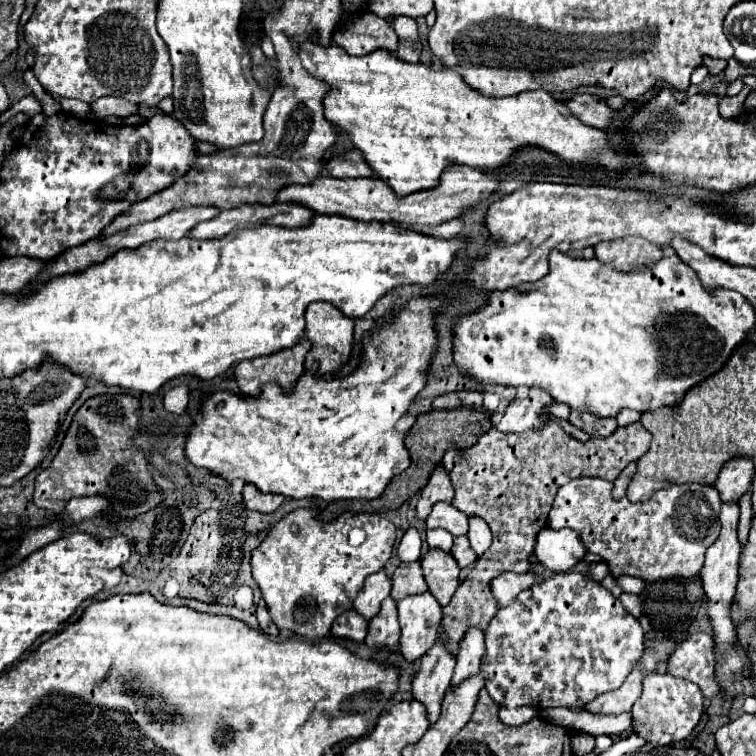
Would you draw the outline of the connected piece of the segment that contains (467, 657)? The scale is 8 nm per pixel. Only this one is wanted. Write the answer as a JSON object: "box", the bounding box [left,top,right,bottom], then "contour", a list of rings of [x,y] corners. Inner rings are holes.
{"box":[452,629,484,685],"contour":[[[470,629],[460,643],[452,683],[460,685],[460,681],[480,673],[482,655],[484,655],[484,633],[478,631],[478,629]]]}

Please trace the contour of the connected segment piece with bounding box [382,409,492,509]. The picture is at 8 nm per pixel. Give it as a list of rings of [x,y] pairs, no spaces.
[[[454,409],[454,411],[430,411],[430,413],[422,413],[418,415],[414,427],[410,429],[406,443],[408,449],[412,451],[412,465],[400,473],[382,493],[382,501],[384,501],[384,509],[398,509],[408,497],[412,497],[412,493],[420,493],[420,489],[428,483],[428,477],[432,475],[432,469],[442,461],[444,453],[448,449],[468,449],[470,445],[474,445],[478,441],[478,437],[488,431],[492,427],[490,423],[490,415],[492,411],[484,411],[484,409]]]

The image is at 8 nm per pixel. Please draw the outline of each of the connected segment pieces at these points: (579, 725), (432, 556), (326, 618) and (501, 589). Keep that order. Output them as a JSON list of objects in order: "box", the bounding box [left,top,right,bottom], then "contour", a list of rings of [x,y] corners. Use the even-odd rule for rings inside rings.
[{"box":[546,707,632,735],"contour":[[[564,707],[546,709],[552,725],[560,725],[564,729],[580,729],[590,735],[618,735],[632,727],[632,713],[618,715],[594,715],[588,711],[572,711]]]},{"box":[422,549,460,607],"contour":[[[430,549],[422,559],[422,569],[428,589],[432,591],[436,601],[446,607],[460,585],[460,567],[456,565],[456,559],[450,553]]]},{"box":[252,509,396,641],"contour":[[[298,509],[298,511],[292,511],[292,513],[288,513],[282,521],[278,521],[272,529],[270,529],[270,533],[266,535],[266,539],[252,551],[252,577],[254,577],[254,581],[258,583],[258,587],[260,587],[260,591],[262,591],[262,597],[264,597],[264,601],[266,601],[266,607],[268,607],[268,611],[270,611],[270,617],[272,617],[272,621],[278,625],[278,629],[288,629],[288,631],[294,631],[296,635],[302,635],[304,639],[308,639],[308,641],[320,641],[320,639],[324,639],[328,633],[330,633],[330,627],[332,627],[332,623],[334,623],[334,619],[340,615],[340,613],[344,613],[344,611],[350,611],[352,609],[352,601],[354,601],[354,597],[358,595],[358,591],[362,589],[362,583],[364,583],[364,579],[368,577],[368,575],[372,575],[372,573],[376,573],[376,571],[380,571],[384,565],[386,565],[386,561],[390,559],[390,555],[392,555],[392,551],[394,551],[394,543],[396,543],[396,527],[388,521],[388,519],[384,519],[382,515],[368,515],[368,513],[344,513],[342,517],[338,517],[336,521],[332,521],[332,523],[322,523],[322,521],[318,521],[316,517],[314,517],[314,513],[310,511],[310,509]],[[364,517],[372,517],[372,521],[362,521]]]},{"box":[492,573,532,607],"contour":[[[502,573],[500,577],[496,577],[492,581],[492,593],[498,599],[500,607],[510,605],[516,595],[524,589],[530,589],[532,585],[528,585],[528,573],[526,575],[516,575],[516,573]]]}]

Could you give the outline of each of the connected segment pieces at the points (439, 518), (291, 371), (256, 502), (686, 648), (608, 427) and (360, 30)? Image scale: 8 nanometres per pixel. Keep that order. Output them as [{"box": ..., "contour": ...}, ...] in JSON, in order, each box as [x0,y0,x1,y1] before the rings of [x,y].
[{"box":[426,503,468,535],"contour":[[[436,503],[432,507],[432,513],[426,519],[426,525],[428,525],[428,529],[442,527],[442,529],[450,531],[452,535],[468,533],[468,517],[464,513],[460,513],[456,507],[452,507],[450,503]]]},{"box":[234,337,310,397],"contour":[[[302,337],[296,345],[288,349],[280,349],[266,357],[256,357],[252,361],[242,361],[234,369],[236,383],[240,391],[248,397],[256,397],[260,387],[266,383],[278,383],[282,389],[290,391],[298,377],[304,371],[304,355],[310,349],[310,341]]]},{"box":[242,485,284,513],"contour":[[[246,485],[242,495],[244,495],[246,507],[252,509],[252,511],[258,511],[258,513],[272,513],[272,511],[276,511],[276,509],[282,505],[282,501],[284,501],[282,495],[264,495],[264,493],[260,493],[254,485]]]},{"box":[668,633,720,699],"contour":[[[692,633],[668,659],[668,673],[696,683],[704,697],[712,699],[720,693],[716,683],[714,641],[708,633]]]},{"box":[570,411,618,437],"contour":[[[572,411],[570,423],[576,425],[578,429],[586,431],[592,437],[608,437],[618,427],[616,419],[604,419],[604,417],[596,417],[590,413],[580,413],[580,411]]]},{"box":[334,11,398,55],"contour":[[[370,11],[360,13],[358,17],[340,25],[334,41],[336,45],[344,47],[348,55],[368,55],[378,49],[388,49],[394,53],[398,49],[398,35],[394,33],[392,25]]]}]

